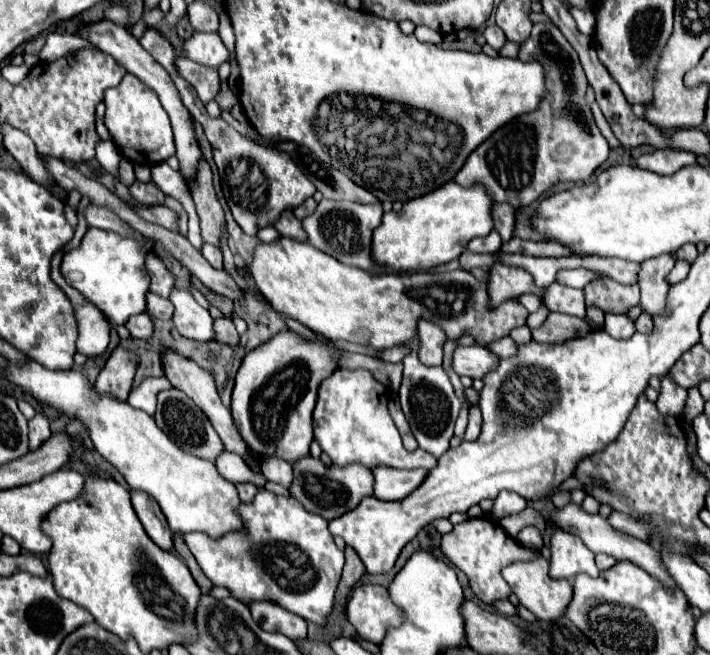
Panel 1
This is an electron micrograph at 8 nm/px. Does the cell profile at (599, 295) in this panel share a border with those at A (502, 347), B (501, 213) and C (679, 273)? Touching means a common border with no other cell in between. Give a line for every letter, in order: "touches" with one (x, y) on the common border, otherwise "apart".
A: apart
B: apart
C: apart

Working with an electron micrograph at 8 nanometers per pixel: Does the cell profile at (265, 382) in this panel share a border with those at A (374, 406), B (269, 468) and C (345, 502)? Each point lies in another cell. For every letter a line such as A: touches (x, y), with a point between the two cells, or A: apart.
A: touches (316, 400)
B: touches (276, 456)
C: touches (300, 458)

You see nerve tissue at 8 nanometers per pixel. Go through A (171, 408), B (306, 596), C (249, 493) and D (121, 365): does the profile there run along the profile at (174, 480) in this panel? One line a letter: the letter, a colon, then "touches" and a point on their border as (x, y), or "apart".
A: touches (176, 444)
B: touches (224, 534)
C: touches (238, 493)
D: touches (107, 394)

